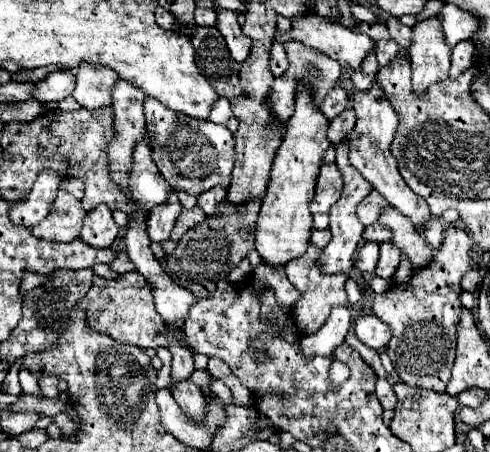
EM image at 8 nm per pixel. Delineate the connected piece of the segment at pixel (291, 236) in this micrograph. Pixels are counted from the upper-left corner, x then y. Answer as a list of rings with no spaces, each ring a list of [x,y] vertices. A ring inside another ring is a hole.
[[[300,87],[296,97],[296,111],[286,123],[286,135],[282,137],[282,143],[276,151],[268,191],[266,197],[262,199],[262,209],[256,221],[256,251],[260,253],[262,261],[268,263],[268,267],[272,269],[284,267],[290,259],[302,257],[304,251],[308,249],[312,233],[312,213],[308,209],[310,207],[308,203],[314,197],[320,161],[330,145],[326,129],[328,119],[324,117],[322,111],[314,109],[308,91]]]

